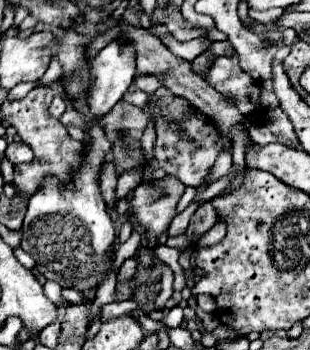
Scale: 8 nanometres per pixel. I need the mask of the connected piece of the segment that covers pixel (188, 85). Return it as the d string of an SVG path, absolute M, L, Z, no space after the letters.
M128 26L128 28L122 30L122 36L130 38L130 40L134 42L134 46L136 46L138 72L142 72L142 74L156 74L156 78L164 78L164 86L170 88L172 94L184 96L186 100L190 100L192 106L198 108L198 112L202 112L202 114L206 114L206 116L212 116L212 118L220 124L220 128L224 130L224 134L228 134L228 128L230 128L232 124L238 124L238 122L242 124L242 114L238 112L238 108L228 106L226 100L224 100L216 90L212 90L212 86L208 86L208 82L206 82L202 76L194 76L194 74L192 74L192 64L186 62L186 60L182 60L182 58L176 58L176 56L162 44L162 40L160 40L158 36L154 36L150 30Z

